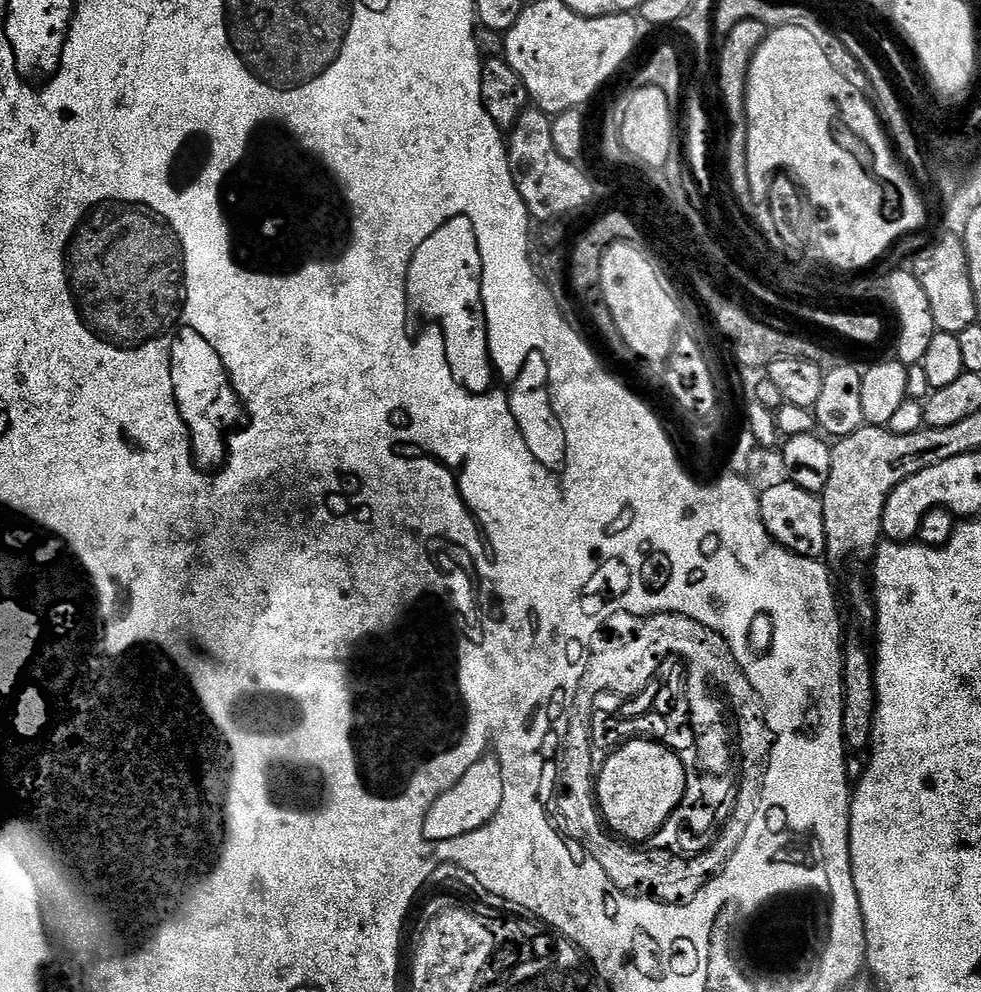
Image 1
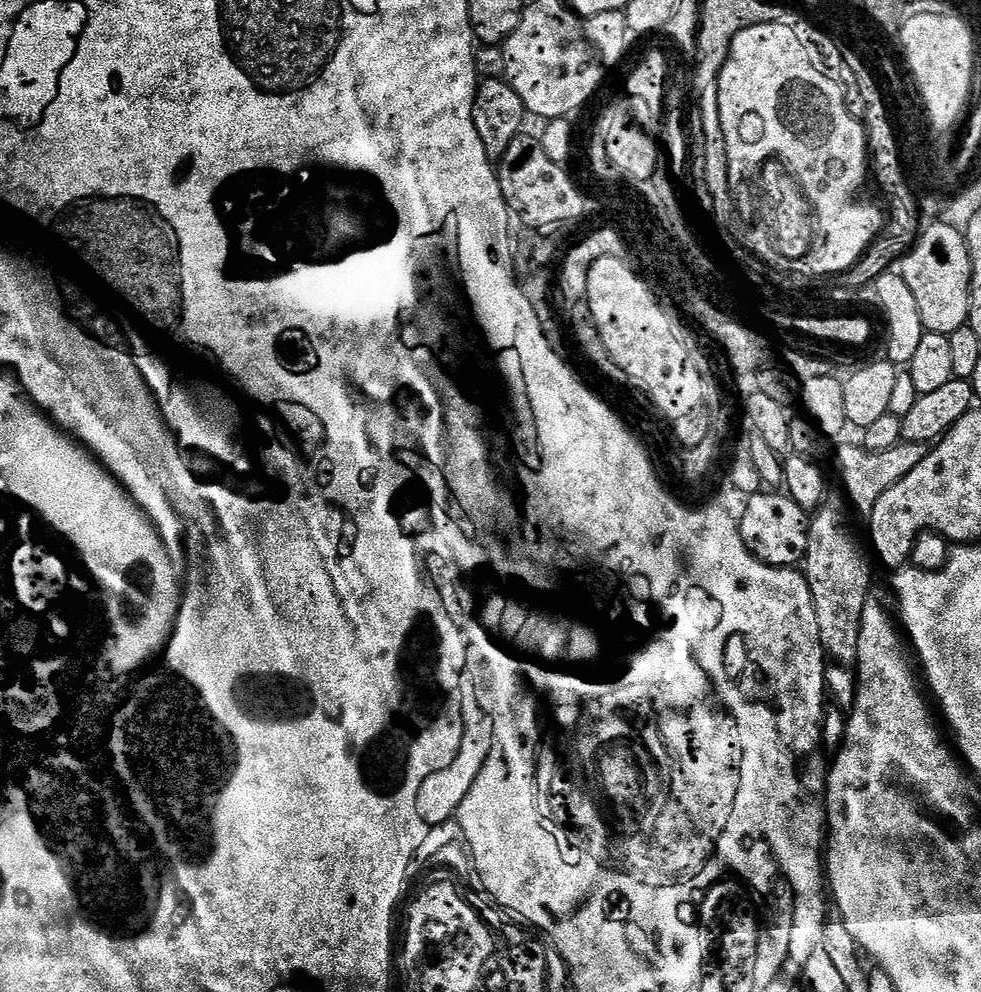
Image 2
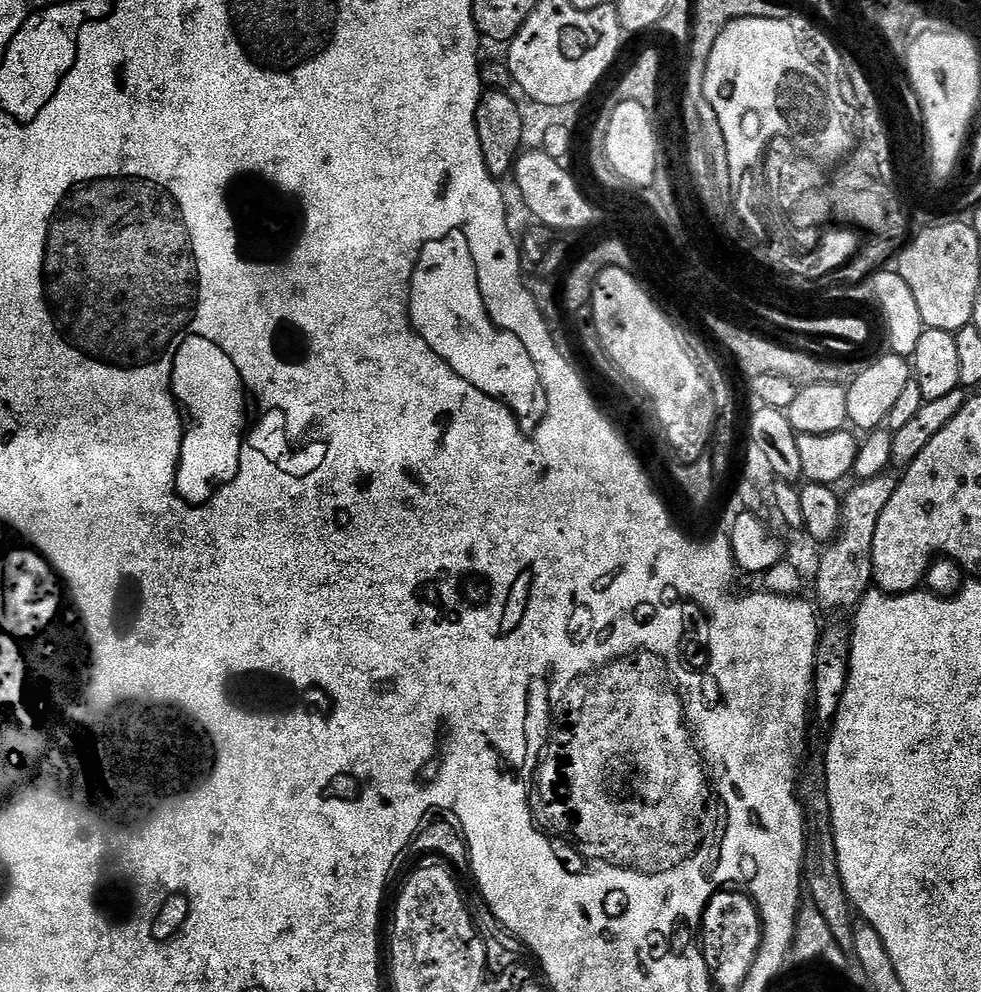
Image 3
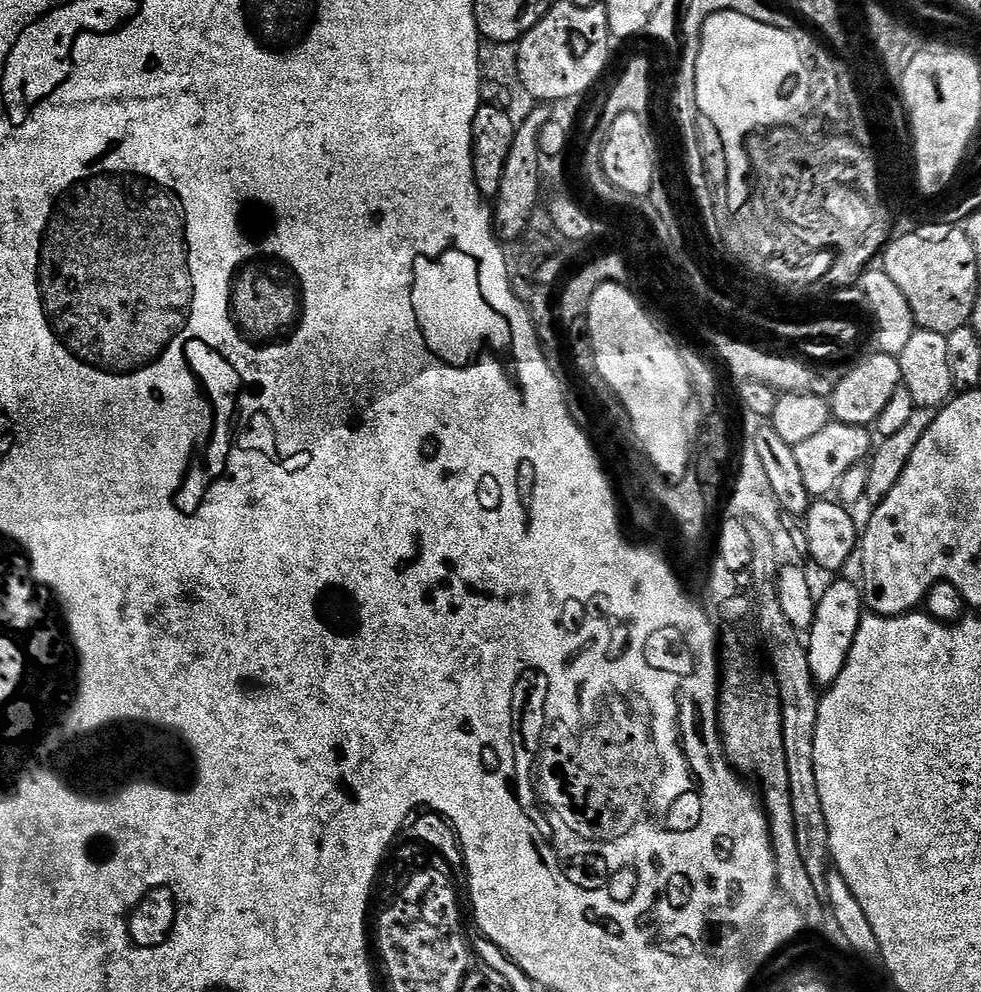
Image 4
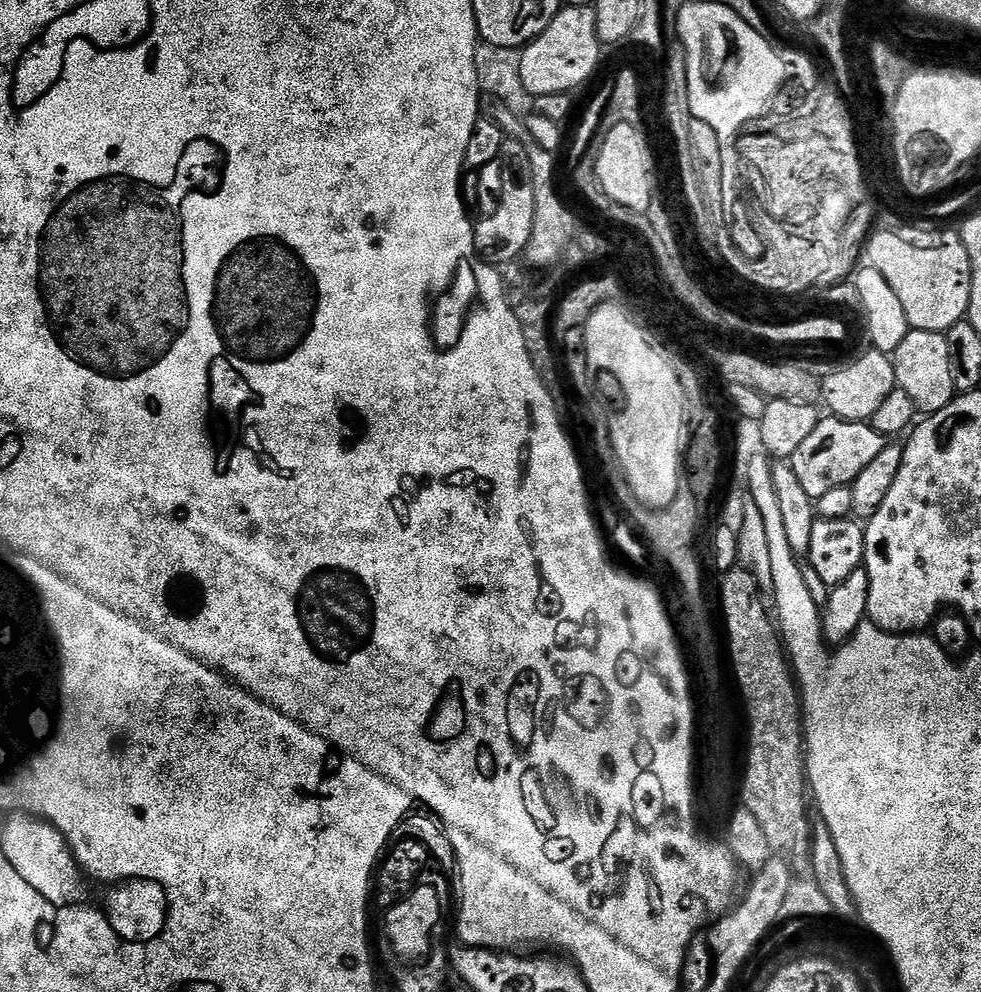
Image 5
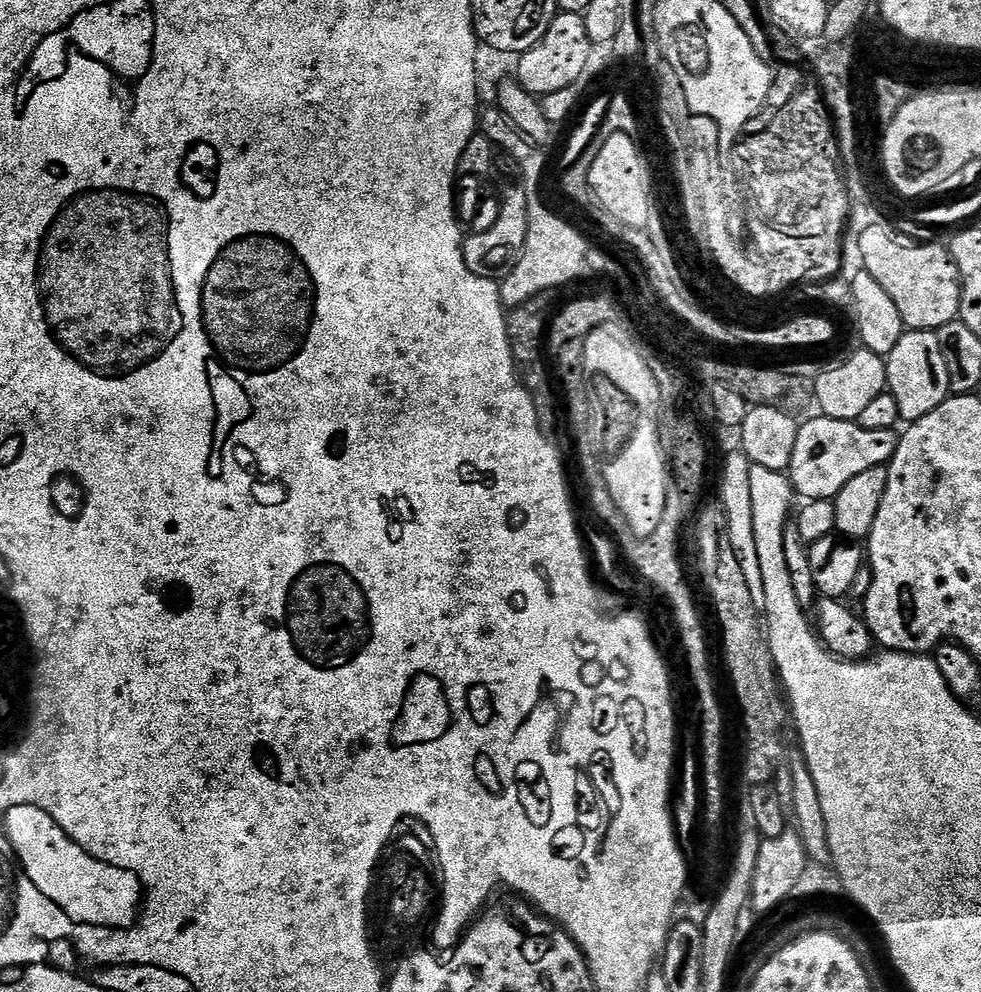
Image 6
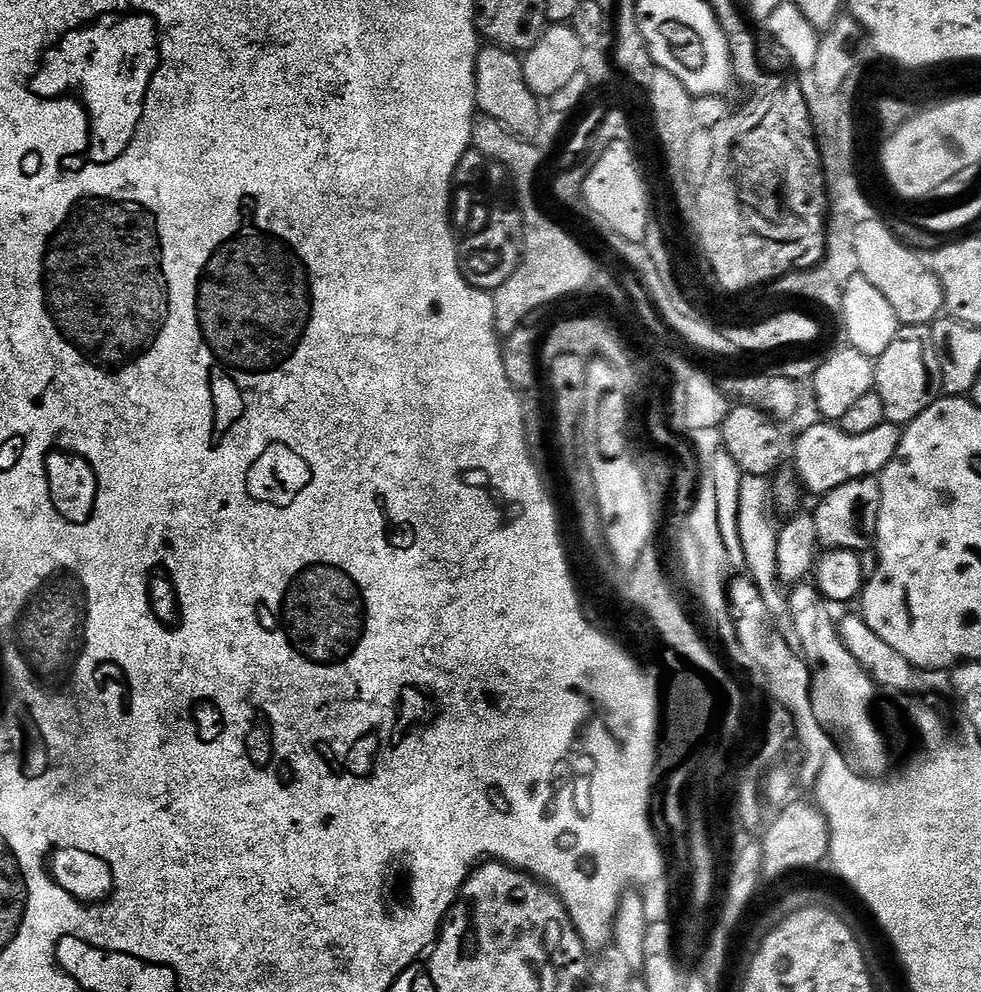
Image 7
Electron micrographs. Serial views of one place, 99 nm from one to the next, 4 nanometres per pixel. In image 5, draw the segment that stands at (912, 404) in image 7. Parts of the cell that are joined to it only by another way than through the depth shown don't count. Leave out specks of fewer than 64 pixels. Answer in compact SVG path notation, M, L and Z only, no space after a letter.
M909 330L906 338L902 338L902 346L891 353L891 358L896 387L906 392L917 413L931 414L942 410L957 395L954 374L950 371L950 346L945 333Z

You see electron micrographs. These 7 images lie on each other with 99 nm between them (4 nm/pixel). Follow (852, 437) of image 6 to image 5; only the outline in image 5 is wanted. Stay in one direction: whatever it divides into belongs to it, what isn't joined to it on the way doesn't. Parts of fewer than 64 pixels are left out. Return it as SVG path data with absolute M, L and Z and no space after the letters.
M829 415L821 418L818 426L814 426L814 431L803 440L802 446L794 450L790 463L794 474L798 474L799 484L815 502L829 490L851 486L858 474L862 474L862 470L866 470L866 466L870 466L878 454L882 454L885 443L886 436L872 428L871 423L839 420L836 416Z

